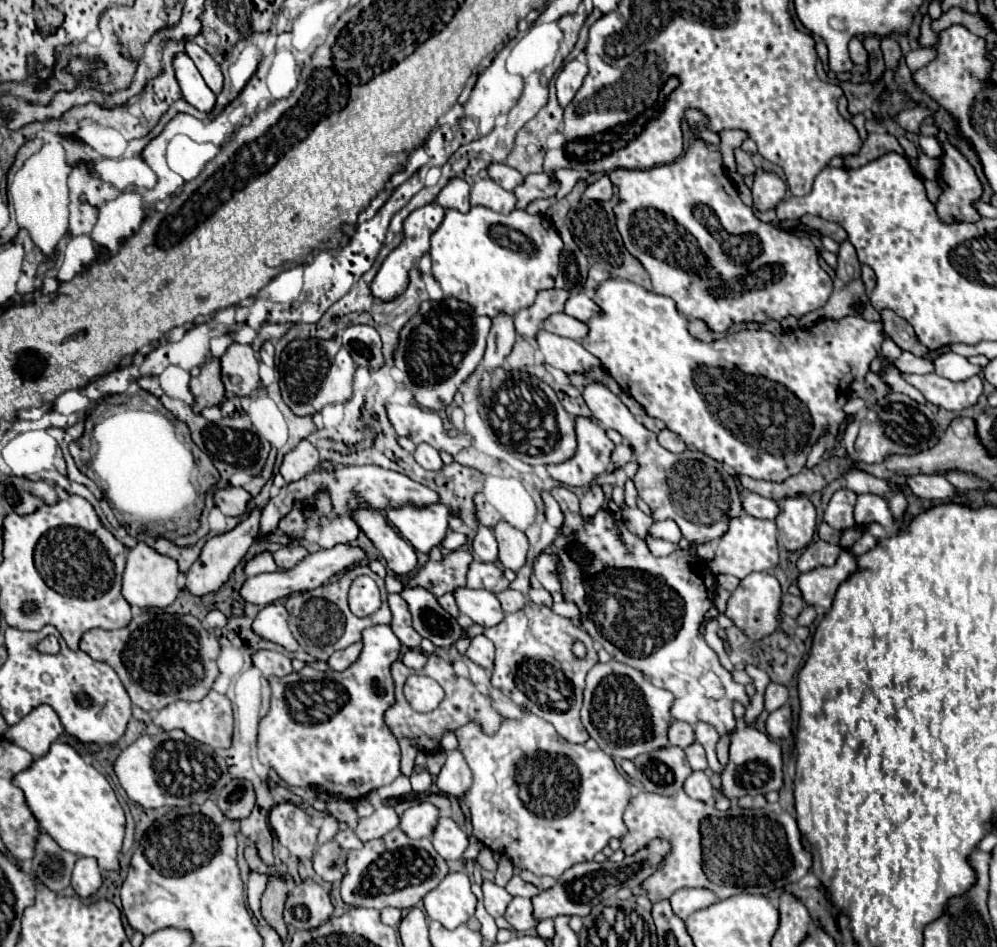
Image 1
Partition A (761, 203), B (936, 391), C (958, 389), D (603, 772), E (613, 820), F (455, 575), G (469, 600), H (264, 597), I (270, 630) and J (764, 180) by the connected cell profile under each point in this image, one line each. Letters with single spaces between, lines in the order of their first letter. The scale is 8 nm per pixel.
A J
B C
D E
F
G
H
I

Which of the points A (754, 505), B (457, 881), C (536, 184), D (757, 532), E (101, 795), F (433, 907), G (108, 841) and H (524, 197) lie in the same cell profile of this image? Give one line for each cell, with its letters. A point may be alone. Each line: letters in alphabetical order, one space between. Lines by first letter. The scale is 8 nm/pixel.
A
B F
C H
D
E G

